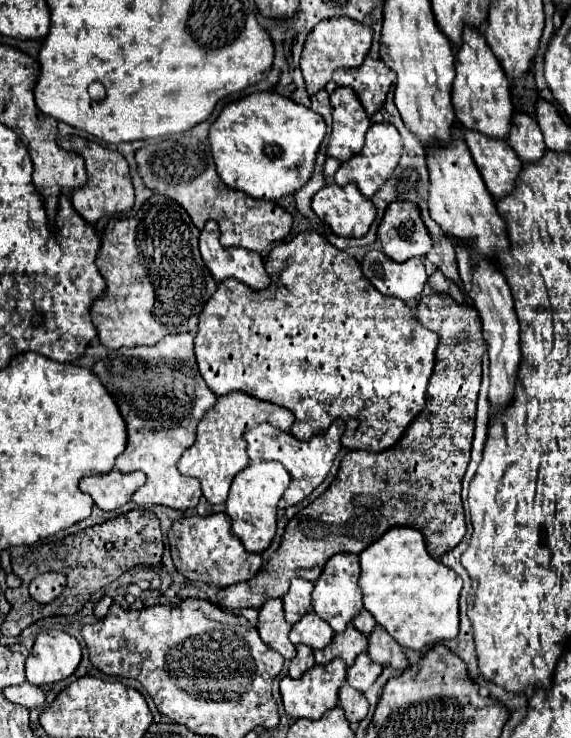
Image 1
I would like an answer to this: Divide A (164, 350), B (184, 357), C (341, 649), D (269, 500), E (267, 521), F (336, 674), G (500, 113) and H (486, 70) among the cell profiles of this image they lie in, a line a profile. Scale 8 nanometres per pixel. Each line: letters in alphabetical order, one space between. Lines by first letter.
A B
C
D E
F
G H

